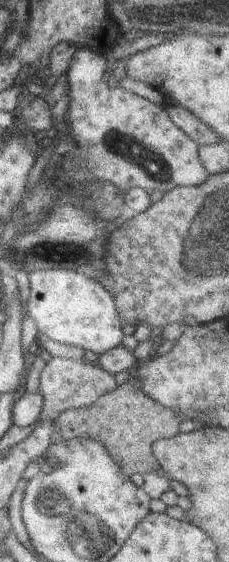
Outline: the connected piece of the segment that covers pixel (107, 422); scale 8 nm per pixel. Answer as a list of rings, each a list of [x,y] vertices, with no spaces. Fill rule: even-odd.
[[[131,376],[126,384],[117,386],[116,390],[103,395],[91,407],[71,408],[62,414],[55,416],[55,430],[63,440],[71,440],[75,436],[89,436],[97,438],[107,448],[107,452],[113,456],[118,464],[123,468],[125,474],[148,474],[157,473],[160,469],[159,464],[152,455],[152,445],[157,438],[169,438],[177,433],[179,424],[183,421],[183,413],[173,412],[171,409],[153,401],[153,398],[145,395],[142,390],[141,380]],[[113,430],[121,430],[121,436],[113,438]]]

